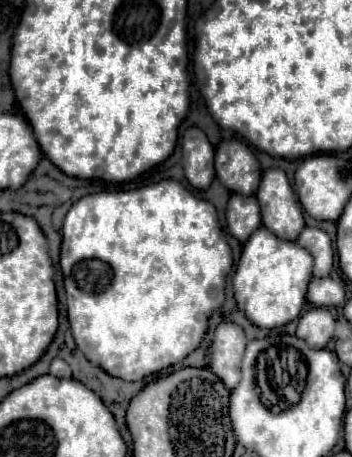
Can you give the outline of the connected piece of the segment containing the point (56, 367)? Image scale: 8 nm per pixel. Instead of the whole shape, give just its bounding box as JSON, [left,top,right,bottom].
[49,358,71,378]

